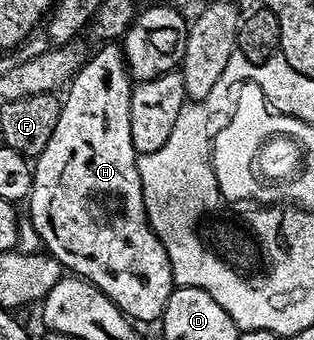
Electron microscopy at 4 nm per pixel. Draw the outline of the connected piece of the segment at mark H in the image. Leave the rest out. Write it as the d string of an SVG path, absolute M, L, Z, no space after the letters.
M103 43L98 46L99 50L95 54L88 56L80 67L79 72L71 78L66 86L65 94L59 106L57 115L57 127L53 127L53 139L45 143L45 151L41 151L38 157L34 158L33 187L31 195L25 202L25 208L31 212L29 223L37 231L39 244L51 256L60 262L64 270L70 271L74 276L83 278L90 285L96 285L99 290L107 295L110 301L115 304L132 322L155 321L162 318L165 311L165 303L169 303L171 290L176 288L173 279L173 271L169 267L169 257L161 243L159 236L151 230L151 225L147 221L145 211L145 199L143 198L143 188L141 187L141 175L139 174L139 162L133 147L133 135L129 131L129 103L131 102L131 91L133 88L133 78L127 72L127 61L123 58L122 48L115 43Z

